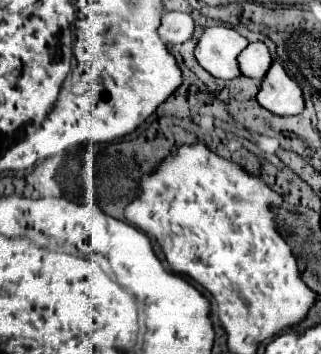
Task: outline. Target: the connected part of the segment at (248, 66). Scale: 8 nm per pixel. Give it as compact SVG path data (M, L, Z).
M250 43L240 53L238 61L240 61L240 71L246 77L254 77L254 79L264 79L264 75L268 73L268 67L272 65L270 51L264 43Z

